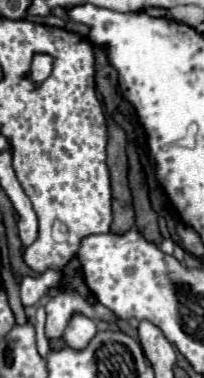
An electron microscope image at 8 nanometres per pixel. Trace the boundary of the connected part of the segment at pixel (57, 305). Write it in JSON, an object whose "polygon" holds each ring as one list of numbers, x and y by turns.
{"polygon":[[59,293,47,301,45,309,47,309,47,323,45,323,47,339,61,339,67,323,77,313,85,315,89,319,101,319,109,325,113,325,117,321,117,317,111,309,101,305,99,301,91,303,79,293]]}

